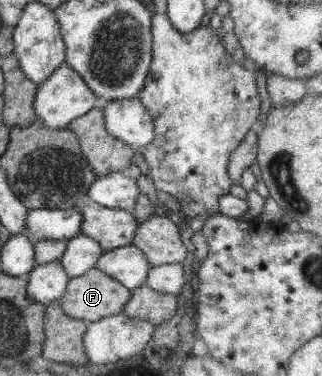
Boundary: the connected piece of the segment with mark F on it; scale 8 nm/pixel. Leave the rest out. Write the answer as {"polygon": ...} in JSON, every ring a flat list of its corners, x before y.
{"polygon":[[95,267,86,274,70,278,59,304,69,317,90,323,107,316,121,314,131,294,132,290]]}

